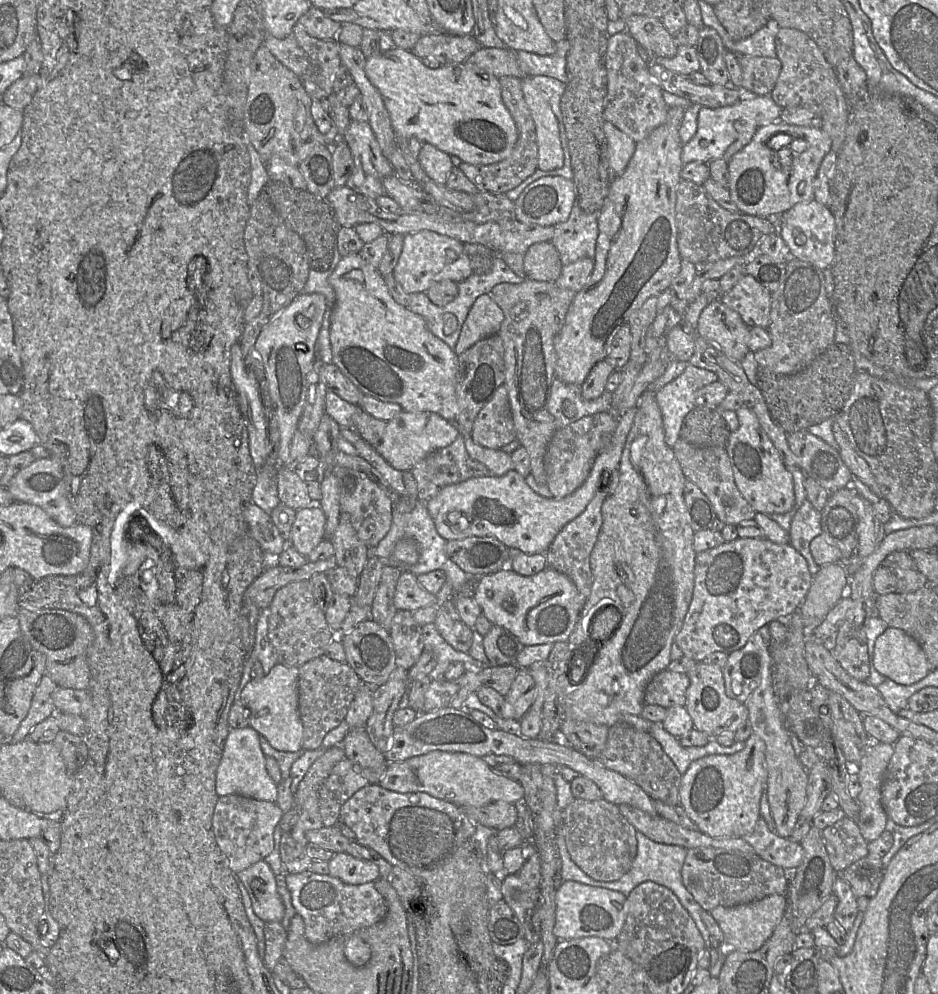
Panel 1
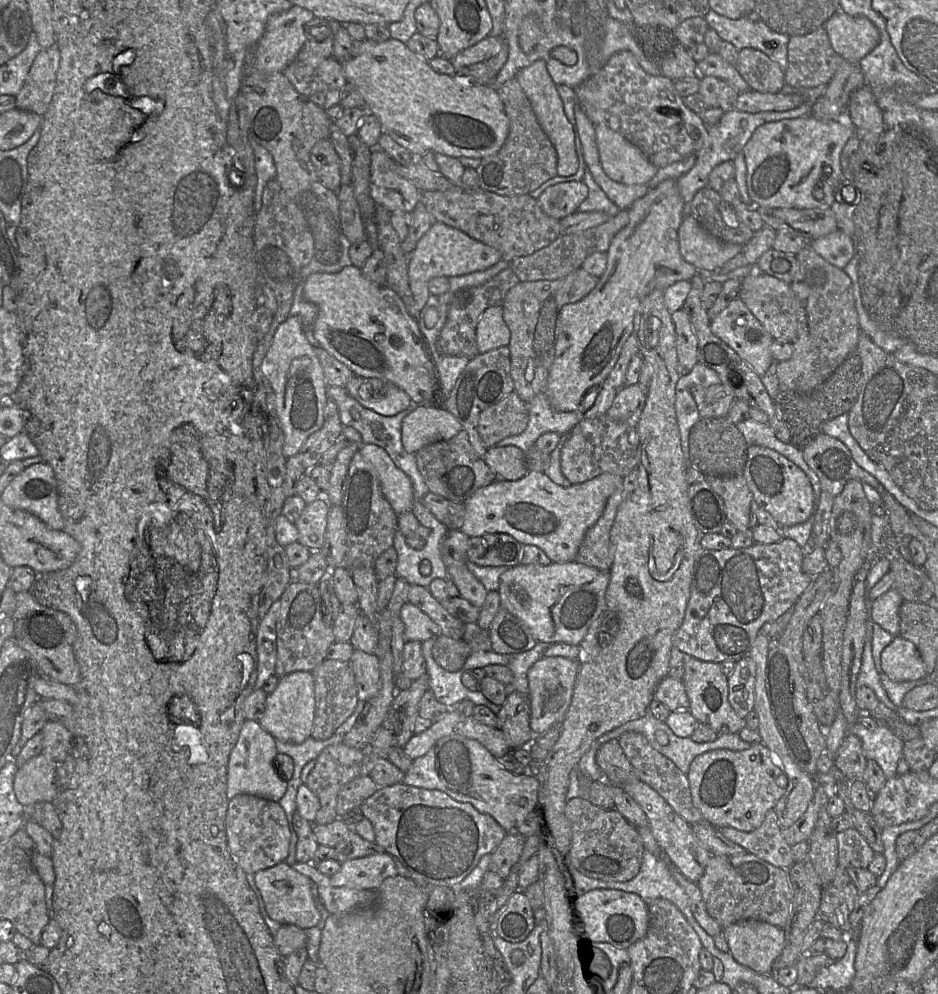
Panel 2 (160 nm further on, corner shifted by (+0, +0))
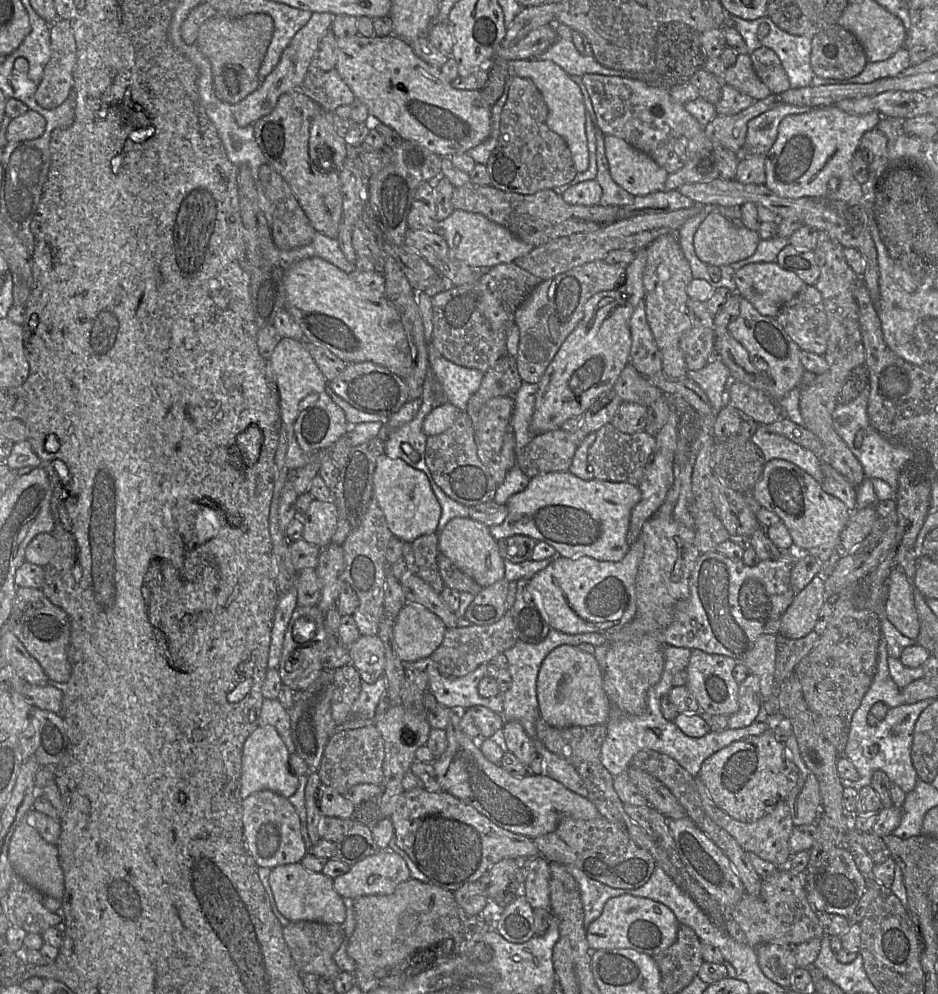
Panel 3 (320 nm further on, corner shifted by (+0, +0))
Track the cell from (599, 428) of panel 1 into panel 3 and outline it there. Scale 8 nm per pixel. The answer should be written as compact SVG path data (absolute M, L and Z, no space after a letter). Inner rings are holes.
M607 423L596 432L596 439L590 446L587 455L588 471L597 480L627 482L639 485L645 466L656 446L656 437L645 430L633 434L617 430L612 423Z

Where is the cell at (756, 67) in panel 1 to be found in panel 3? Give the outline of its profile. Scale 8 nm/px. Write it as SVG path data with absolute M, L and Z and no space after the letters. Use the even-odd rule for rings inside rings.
M760 47L750 52L750 57L756 74L772 93L779 94L791 88L788 75L772 49Z

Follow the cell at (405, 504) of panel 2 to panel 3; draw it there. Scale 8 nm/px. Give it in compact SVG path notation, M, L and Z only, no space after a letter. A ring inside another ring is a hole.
M386 454L379 457L373 474L373 497L384 514L387 526L394 538L412 543L425 534L435 534L441 516L441 506L435 497L427 476L410 467L401 459L391 459Z

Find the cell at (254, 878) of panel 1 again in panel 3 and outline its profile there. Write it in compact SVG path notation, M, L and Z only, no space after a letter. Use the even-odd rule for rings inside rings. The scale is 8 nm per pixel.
M300 863L271 869L269 886L278 912L290 922L318 922L342 925L346 920L344 899L335 891L333 879L322 872L307 871Z

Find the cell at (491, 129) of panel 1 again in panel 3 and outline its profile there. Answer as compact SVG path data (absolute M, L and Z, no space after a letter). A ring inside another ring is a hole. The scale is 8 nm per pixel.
M357 34L347 38L337 39L337 61L335 69L343 81L352 90L354 96L367 106L370 115L378 118L382 123L393 128L404 140L414 141L441 157L466 153L469 149L472 149L485 141L491 133L491 106L484 100L481 91L454 88L451 81L441 73L440 69L433 67L420 59L415 54L410 43L393 34L384 37L365 37Z

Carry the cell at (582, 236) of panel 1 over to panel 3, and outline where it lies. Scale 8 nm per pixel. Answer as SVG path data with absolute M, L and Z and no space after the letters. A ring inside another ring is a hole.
M598 127L596 134L596 181L602 188L602 196L598 205L600 206L624 206L633 203L635 196L618 185L611 177L608 160L605 154L605 134Z

